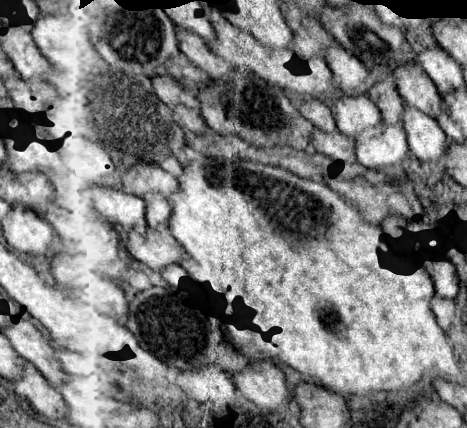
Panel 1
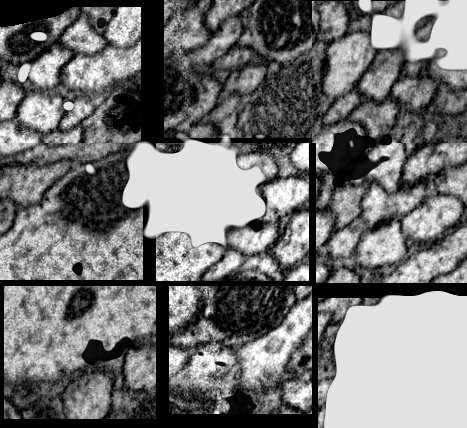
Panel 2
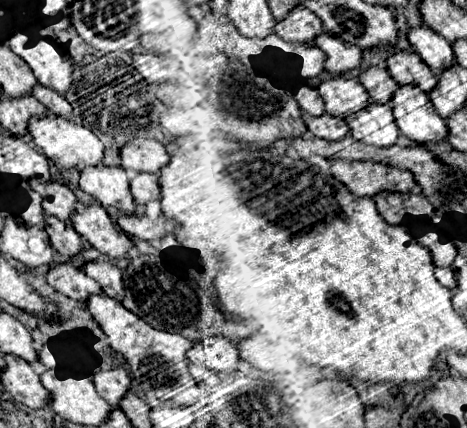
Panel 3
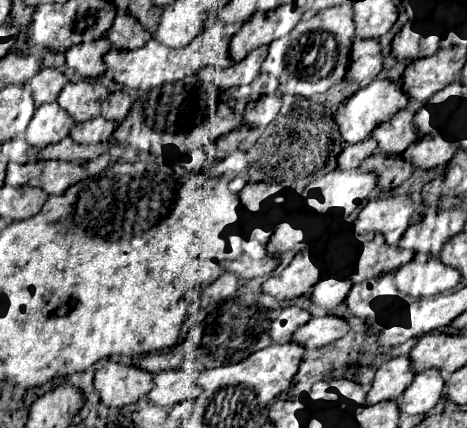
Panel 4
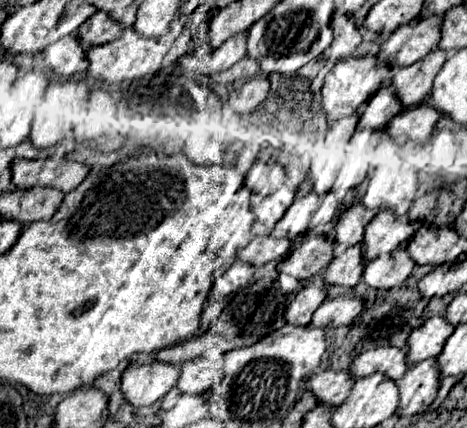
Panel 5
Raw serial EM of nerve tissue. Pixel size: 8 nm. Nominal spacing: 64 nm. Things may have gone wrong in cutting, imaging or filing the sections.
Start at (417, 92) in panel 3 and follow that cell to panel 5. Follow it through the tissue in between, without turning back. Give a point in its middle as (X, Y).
(11, 121)

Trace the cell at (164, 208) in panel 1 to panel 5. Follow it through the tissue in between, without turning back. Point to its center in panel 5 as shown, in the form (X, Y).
(268, 210)

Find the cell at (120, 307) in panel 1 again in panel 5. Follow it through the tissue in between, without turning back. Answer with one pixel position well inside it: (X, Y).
(300, 312)

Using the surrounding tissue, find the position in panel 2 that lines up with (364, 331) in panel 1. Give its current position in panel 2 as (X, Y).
(50, 307)

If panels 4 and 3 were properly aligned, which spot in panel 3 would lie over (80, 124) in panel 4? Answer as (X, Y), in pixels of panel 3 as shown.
(347, 127)

